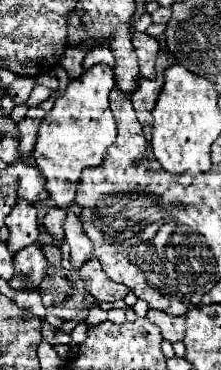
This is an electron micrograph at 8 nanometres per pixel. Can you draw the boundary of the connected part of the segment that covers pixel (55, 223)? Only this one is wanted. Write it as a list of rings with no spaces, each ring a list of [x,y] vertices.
[[[49,208],[49,212],[43,218],[43,228],[53,234],[55,238],[63,236],[63,222],[67,218],[67,208]]]

